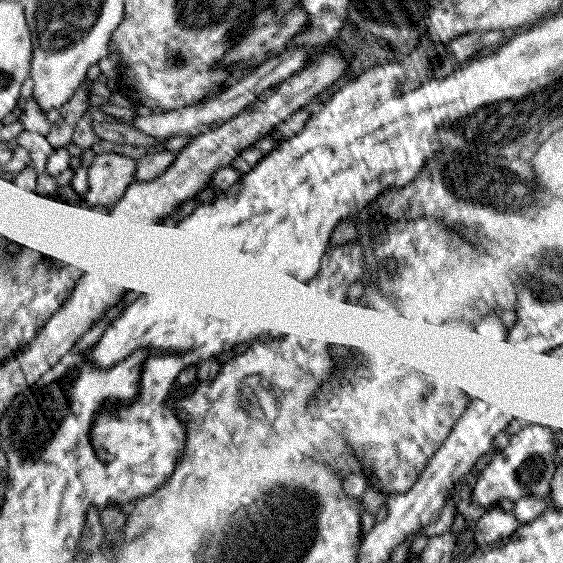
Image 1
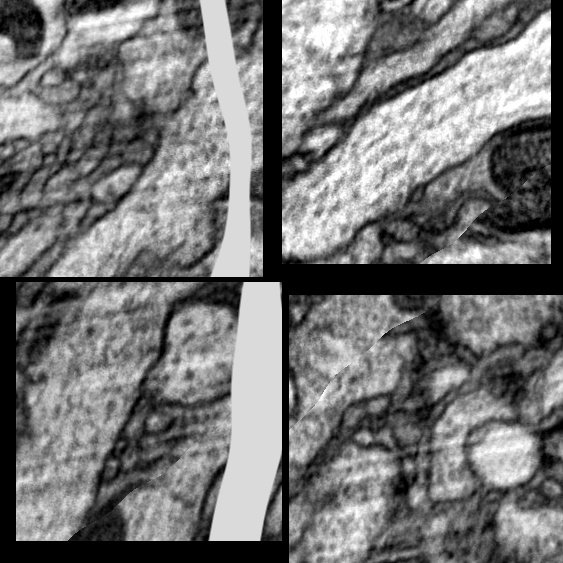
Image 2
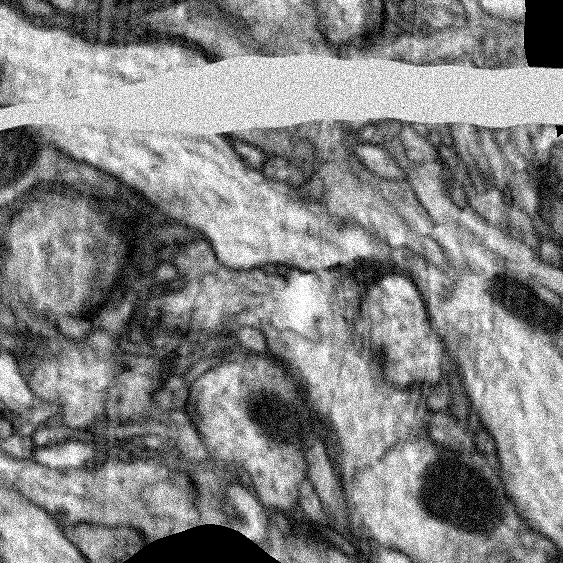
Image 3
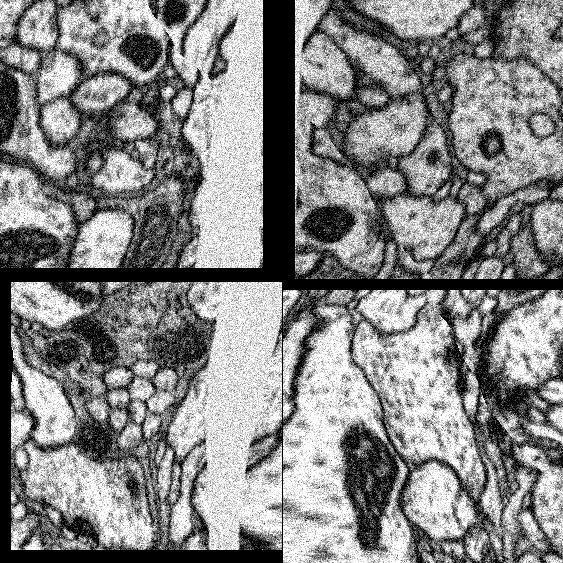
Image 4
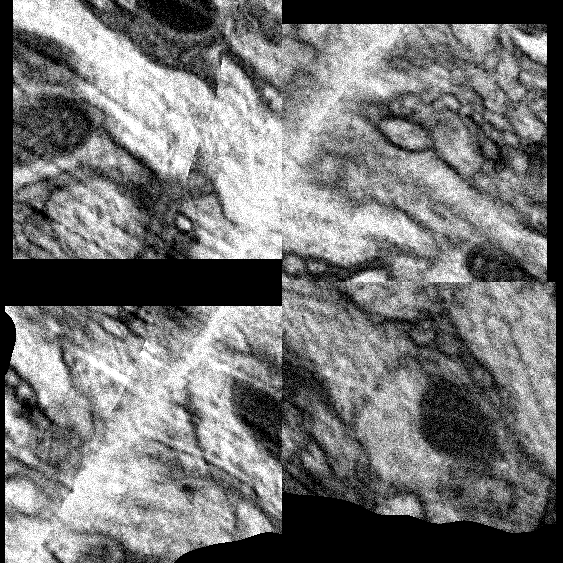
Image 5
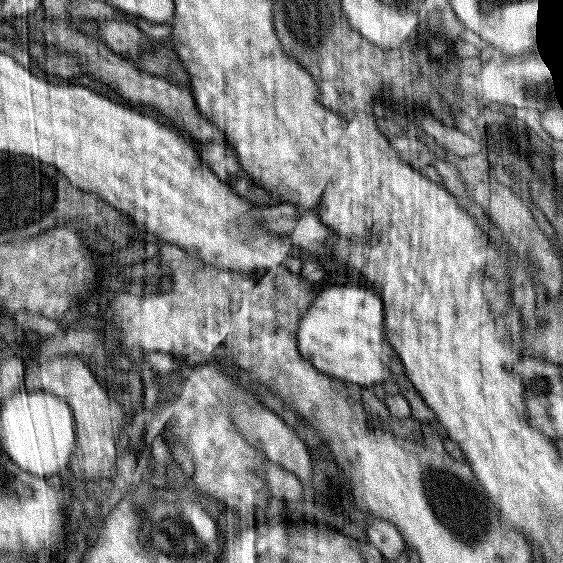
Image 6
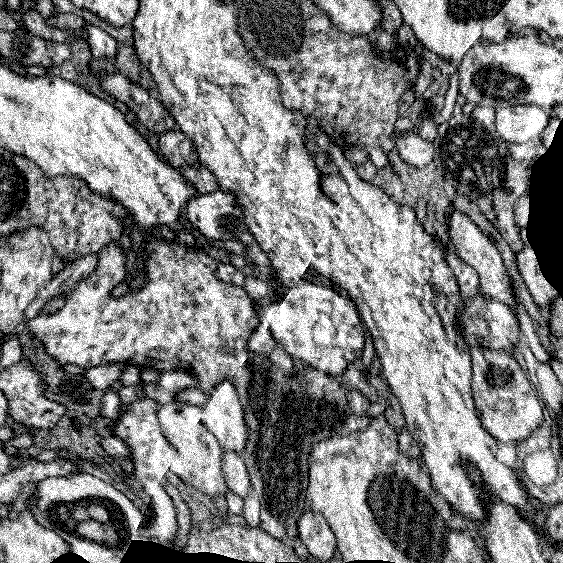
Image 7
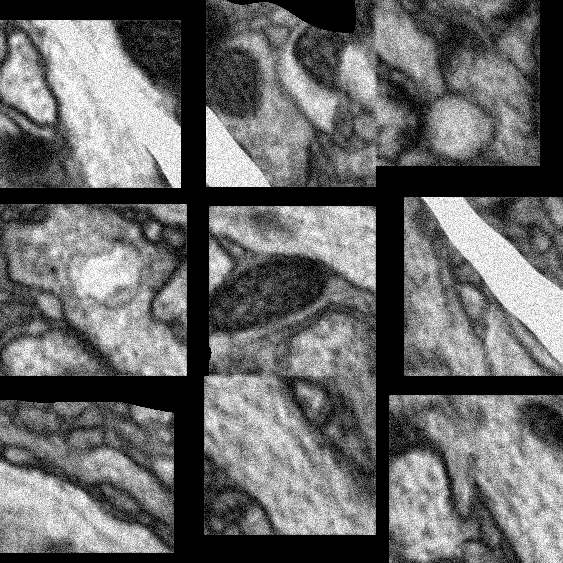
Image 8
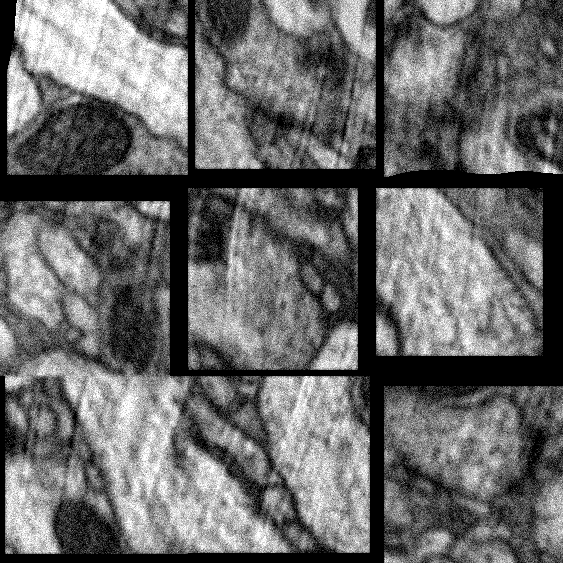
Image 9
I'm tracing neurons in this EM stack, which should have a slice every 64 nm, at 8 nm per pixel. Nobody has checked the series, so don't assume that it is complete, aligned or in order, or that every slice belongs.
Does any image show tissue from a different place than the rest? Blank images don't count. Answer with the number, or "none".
4

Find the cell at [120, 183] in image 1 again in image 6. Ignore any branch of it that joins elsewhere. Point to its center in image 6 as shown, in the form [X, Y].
[508, 213]

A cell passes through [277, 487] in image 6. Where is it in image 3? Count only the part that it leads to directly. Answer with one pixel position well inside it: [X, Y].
[310, 503]

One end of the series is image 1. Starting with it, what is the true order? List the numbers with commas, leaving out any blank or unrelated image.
1, 5, 3, 8, 2, 6, 9, 7

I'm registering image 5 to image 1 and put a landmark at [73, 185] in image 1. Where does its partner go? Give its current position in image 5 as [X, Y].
[483, 139]

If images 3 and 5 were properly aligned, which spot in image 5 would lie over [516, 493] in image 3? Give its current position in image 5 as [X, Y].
[516, 427]

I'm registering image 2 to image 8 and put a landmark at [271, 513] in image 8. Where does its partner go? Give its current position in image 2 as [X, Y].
[354, 230]

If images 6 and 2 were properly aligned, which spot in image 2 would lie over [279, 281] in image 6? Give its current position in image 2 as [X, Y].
[312, 330]

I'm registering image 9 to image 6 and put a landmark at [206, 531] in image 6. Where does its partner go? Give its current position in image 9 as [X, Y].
[8, 346]

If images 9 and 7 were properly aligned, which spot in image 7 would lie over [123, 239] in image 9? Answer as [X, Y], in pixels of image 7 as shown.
[278, 387]

